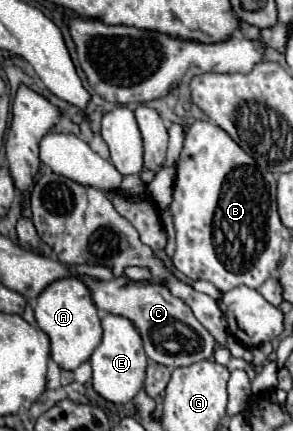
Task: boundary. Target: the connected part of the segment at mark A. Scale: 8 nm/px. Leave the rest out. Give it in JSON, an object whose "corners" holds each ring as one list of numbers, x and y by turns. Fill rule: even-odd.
{"corners":[[75,276,55,280,39,294,35,304,35,320,39,328,49,336,51,358,59,364,61,370,73,372,77,366,91,358,93,350,101,342,101,322,97,316,97,308,91,300,91,292]]}

